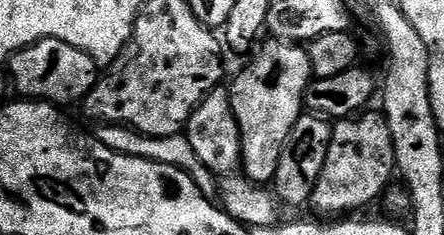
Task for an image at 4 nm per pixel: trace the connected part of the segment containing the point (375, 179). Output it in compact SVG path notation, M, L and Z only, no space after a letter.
M362 112L360 115L342 117L333 125L331 147L327 151L327 163L323 163L323 171L315 183L315 191L311 195L309 205L317 213L322 213L322 218L337 219L342 215L349 215L352 209L361 209L373 200L380 198L385 190L390 188L392 177L395 177L395 151L389 125L385 122L380 112Z

